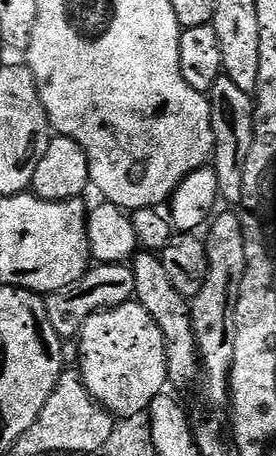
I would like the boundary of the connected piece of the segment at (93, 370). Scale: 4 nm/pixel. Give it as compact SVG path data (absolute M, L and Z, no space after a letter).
M138 300L97 310L81 325L81 366L85 387L117 416L146 413L169 382L167 348L159 324Z

